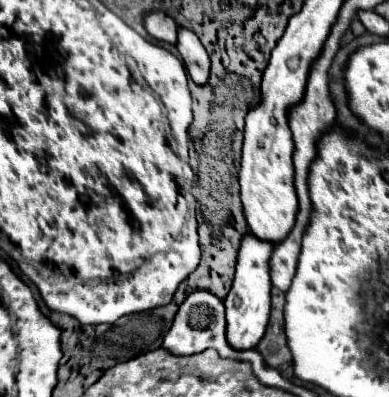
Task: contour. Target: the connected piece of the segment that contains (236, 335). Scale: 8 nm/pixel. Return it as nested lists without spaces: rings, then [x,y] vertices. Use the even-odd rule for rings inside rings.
[[[247,232],[241,238],[241,248],[237,256],[237,272],[231,286],[231,292],[225,298],[227,308],[227,340],[239,350],[249,350],[259,344],[269,324],[271,314],[271,270],[269,260],[273,254],[273,242],[261,240],[255,234]]]

